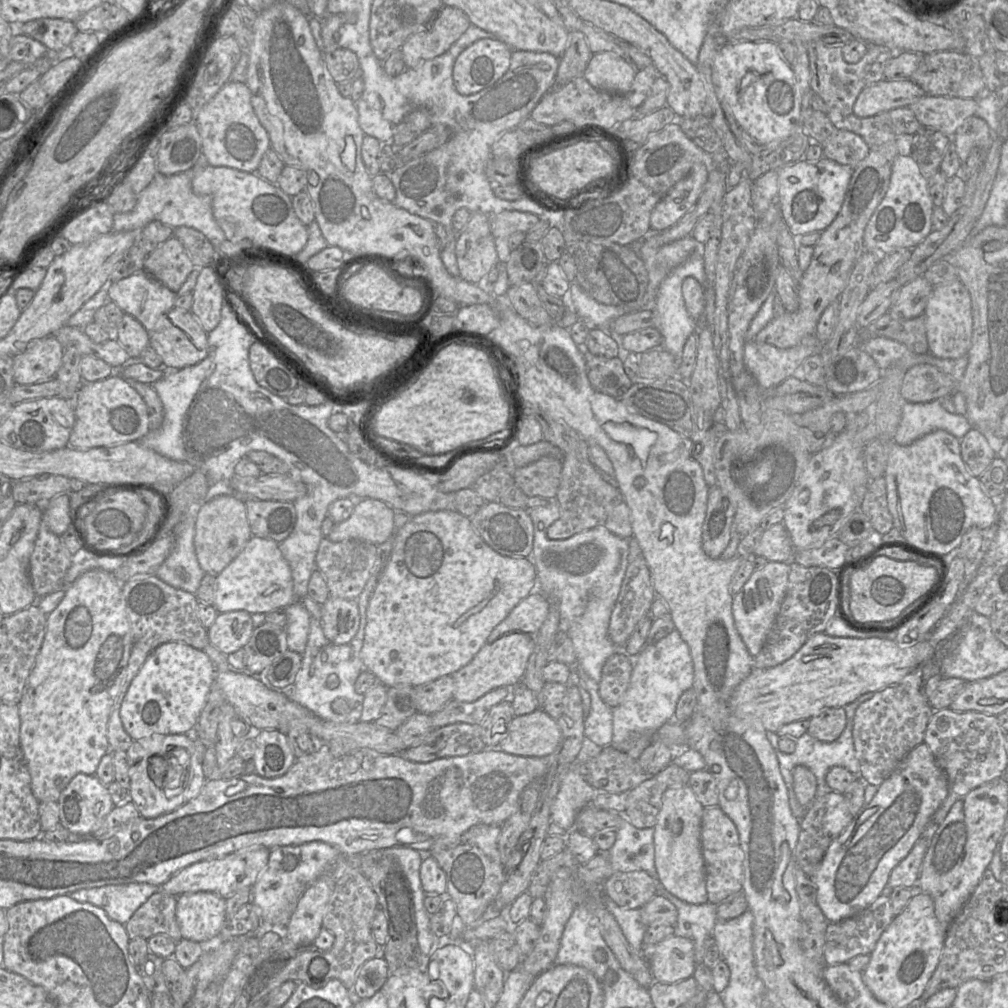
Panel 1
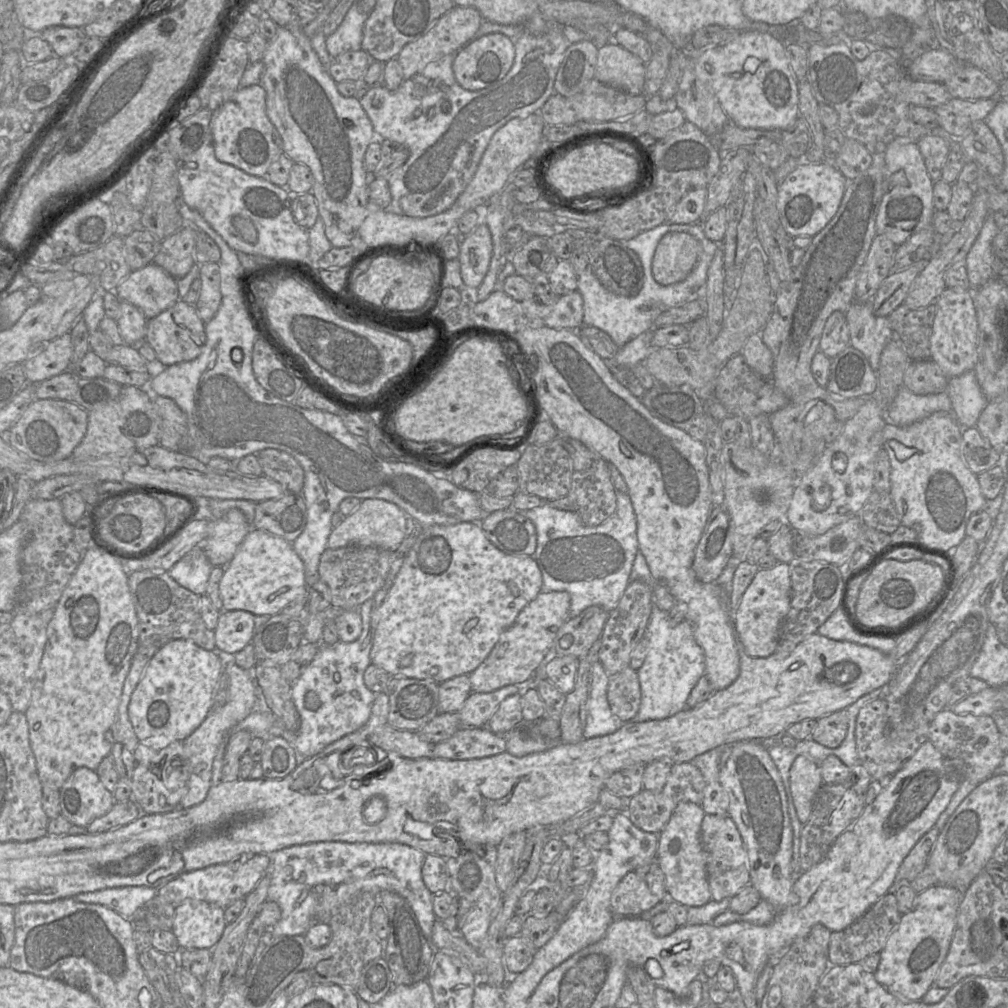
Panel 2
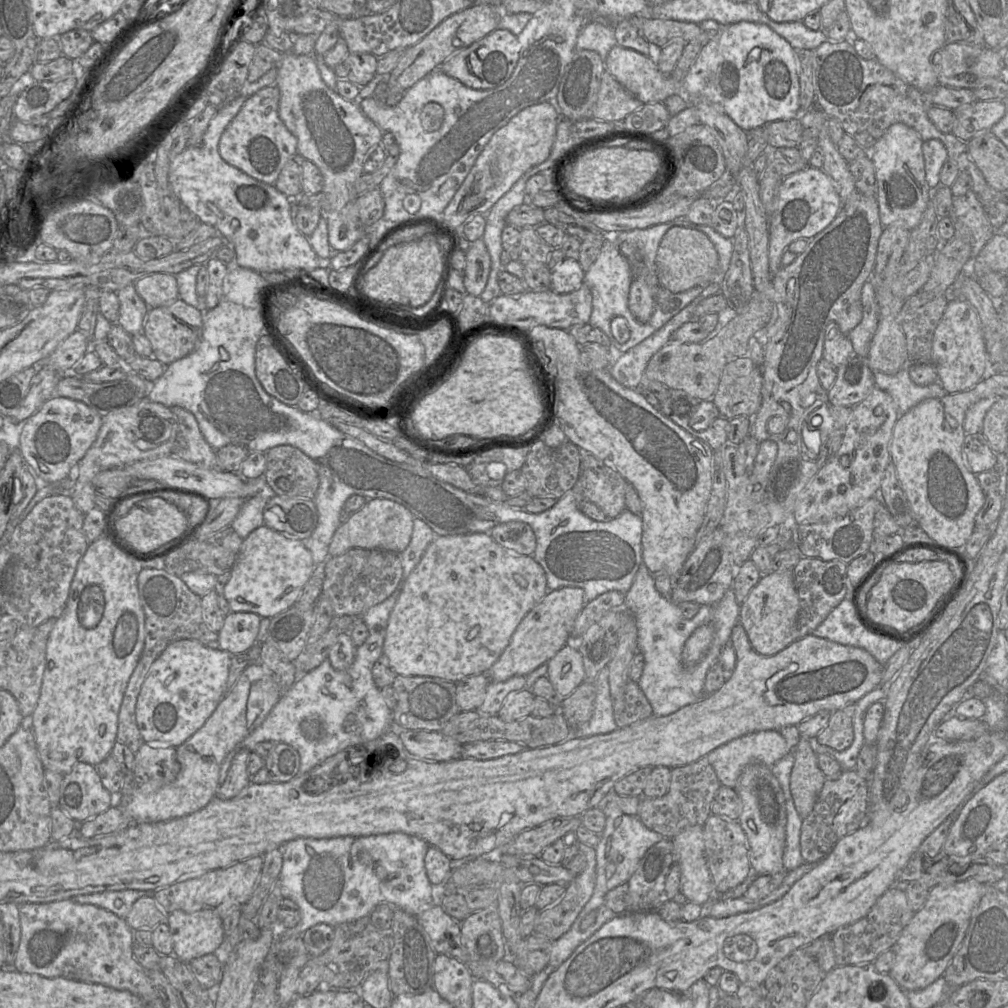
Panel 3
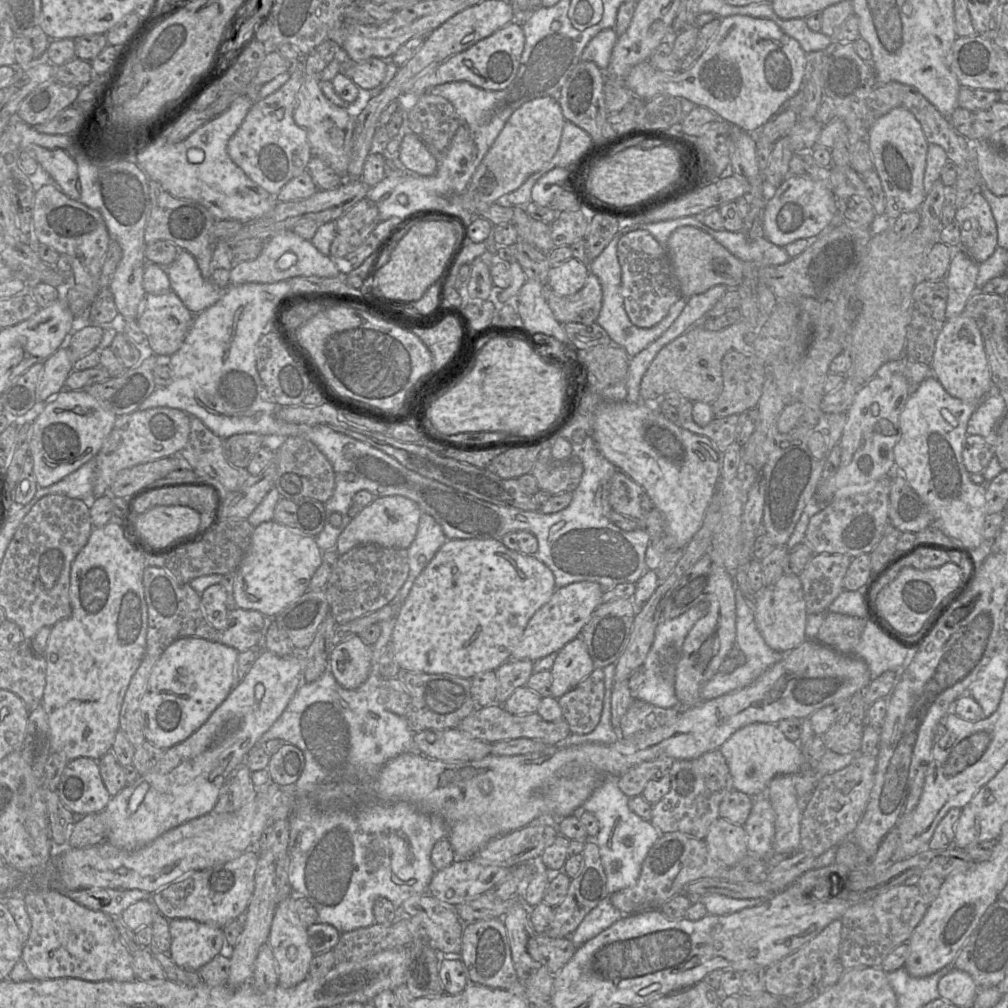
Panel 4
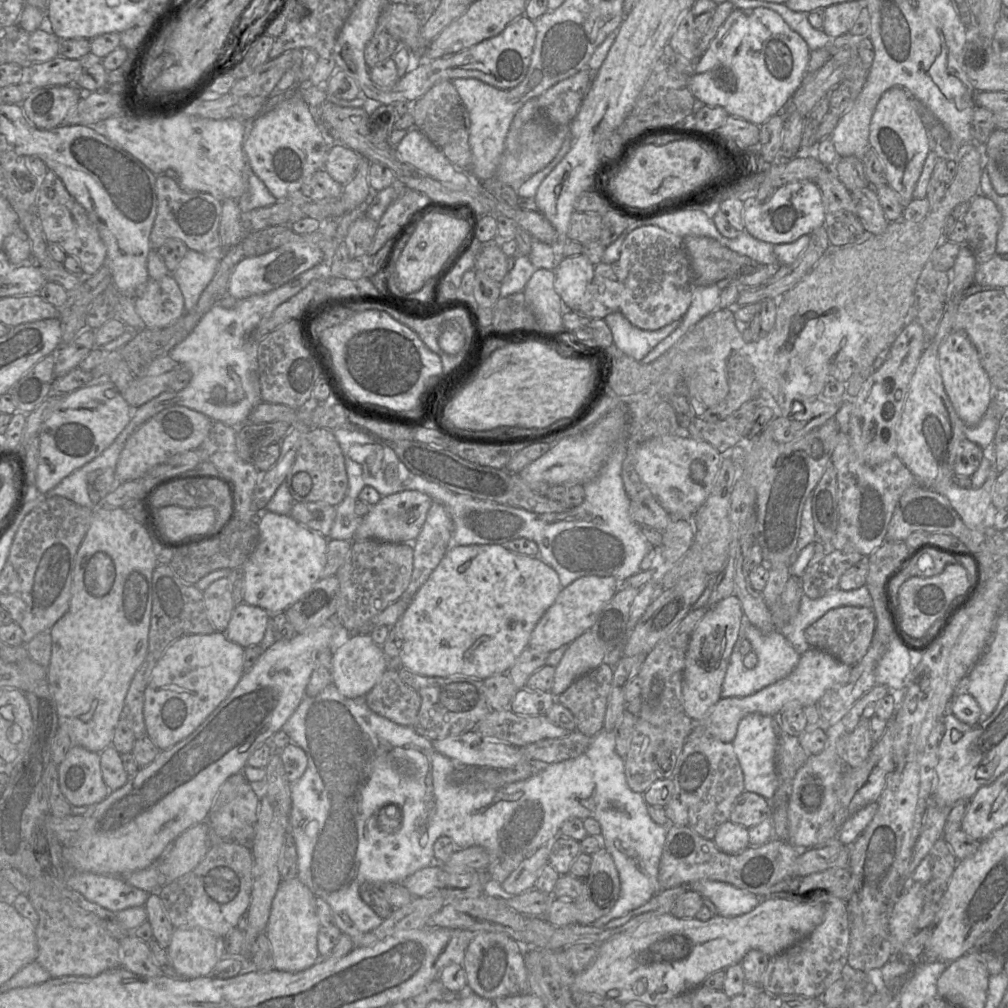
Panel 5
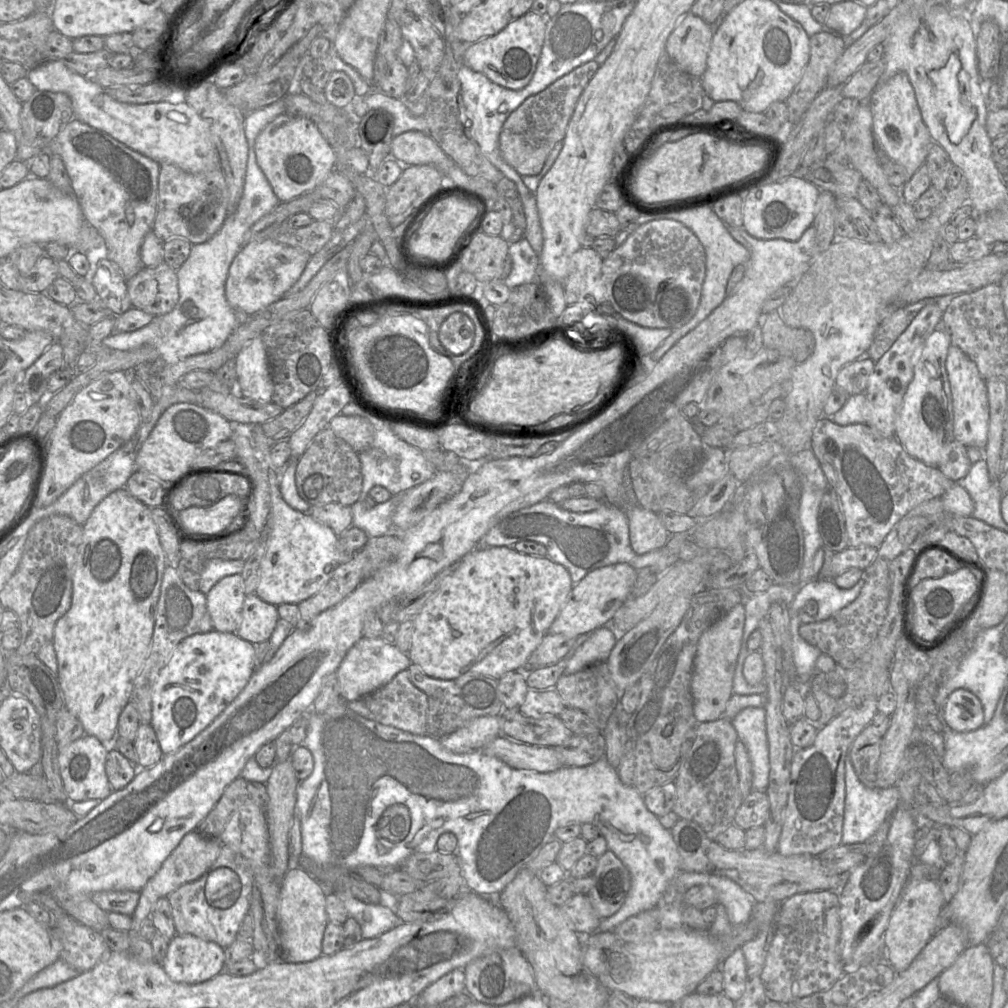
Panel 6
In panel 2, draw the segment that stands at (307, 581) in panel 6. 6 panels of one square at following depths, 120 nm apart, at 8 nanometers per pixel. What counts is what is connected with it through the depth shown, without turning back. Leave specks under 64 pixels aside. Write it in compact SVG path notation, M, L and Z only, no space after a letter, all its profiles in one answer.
M251 528L249 533L246 535L244 540L240 544L232 560L227 564L227 566L225 566L224 575L220 581L219 589L220 589L220 595L223 602L223 608L226 611L243 610L243 611L251 612L254 615L273 616L273 615L279 614L286 605L288 605L289 603L293 601L304 601L304 599L307 599L307 603L308 603L308 587L306 585L304 563L299 557L299 555L293 549L292 543L288 542L287 540L285 540L284 538L276 534L273 534L266 530L258 529L258 528Z

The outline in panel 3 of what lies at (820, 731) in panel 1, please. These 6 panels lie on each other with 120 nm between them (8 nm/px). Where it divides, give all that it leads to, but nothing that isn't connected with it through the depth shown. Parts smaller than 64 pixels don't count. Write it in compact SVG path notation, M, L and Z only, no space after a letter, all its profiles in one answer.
M855 704L832 712L827 726L815 737L815 741L836 751L844 751L854 740L853 715Z

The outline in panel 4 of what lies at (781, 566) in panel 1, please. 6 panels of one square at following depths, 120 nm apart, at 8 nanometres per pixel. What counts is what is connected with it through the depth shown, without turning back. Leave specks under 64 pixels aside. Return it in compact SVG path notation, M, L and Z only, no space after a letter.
M783 574L774 585L763 587L754 596L753 612L757 628L771 649L788 653L806 640L808 613L799 576Z

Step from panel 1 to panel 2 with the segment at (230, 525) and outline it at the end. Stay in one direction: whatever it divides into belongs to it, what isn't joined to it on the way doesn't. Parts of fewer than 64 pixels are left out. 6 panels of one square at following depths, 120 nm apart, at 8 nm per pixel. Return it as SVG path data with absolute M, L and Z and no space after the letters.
M231 509L221 518L212 519L210 533L201 544L211 565L227 566L251 528L239 509Z

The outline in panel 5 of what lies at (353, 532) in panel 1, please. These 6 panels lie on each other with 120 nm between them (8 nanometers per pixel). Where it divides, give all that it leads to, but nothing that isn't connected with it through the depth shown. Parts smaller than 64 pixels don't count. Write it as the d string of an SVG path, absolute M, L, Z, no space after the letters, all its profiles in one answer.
M406 490L382 497L370 511L362 517L355 532L354 540L378 540L390 543L413 543L420 534L432 499L419 491Z

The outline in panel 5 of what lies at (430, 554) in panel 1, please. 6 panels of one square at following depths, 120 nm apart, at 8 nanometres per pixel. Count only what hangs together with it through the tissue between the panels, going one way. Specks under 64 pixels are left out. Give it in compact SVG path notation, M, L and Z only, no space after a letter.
M502 544L452 545L427 581L416 592L399 620L403 640L400 653L402 666L416 674L427 677L464 675L484 680L497 674L504 674L509 671L522 652L529 647L533 629L545 612L554 604L562 590L557 572L539 556L514 553Z

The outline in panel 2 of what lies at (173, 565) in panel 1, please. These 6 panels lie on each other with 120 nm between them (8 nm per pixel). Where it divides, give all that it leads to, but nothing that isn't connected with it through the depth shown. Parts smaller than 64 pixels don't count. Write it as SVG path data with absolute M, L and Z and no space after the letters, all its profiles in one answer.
M196 545L168 571L168 574L179 585L201 596L206 593L212 568L202 546Z

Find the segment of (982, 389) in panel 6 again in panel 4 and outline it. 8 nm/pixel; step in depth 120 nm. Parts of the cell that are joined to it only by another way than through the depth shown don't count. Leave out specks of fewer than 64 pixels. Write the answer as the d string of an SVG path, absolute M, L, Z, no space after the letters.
M964 313L945 321L936 339L930 367L948 394L957 399L981 402L995 391L981 332L977 322Z

